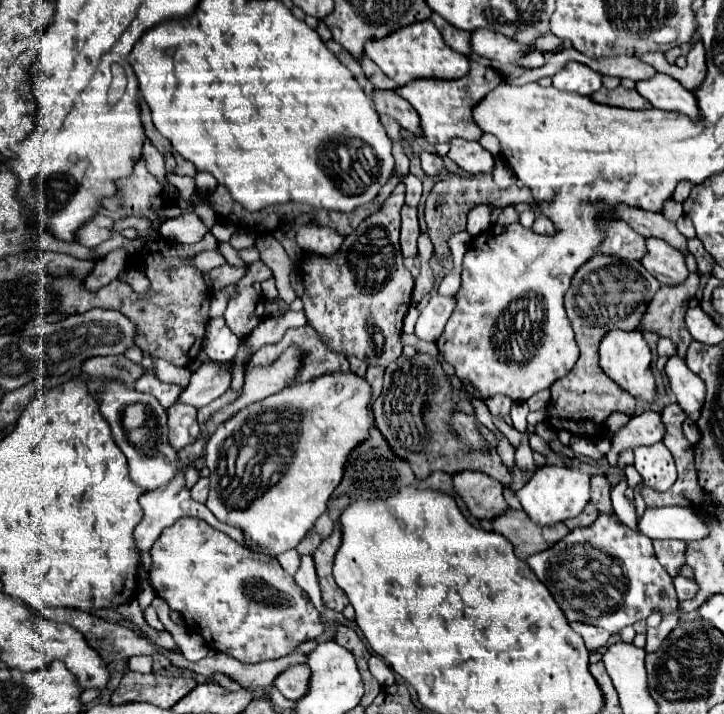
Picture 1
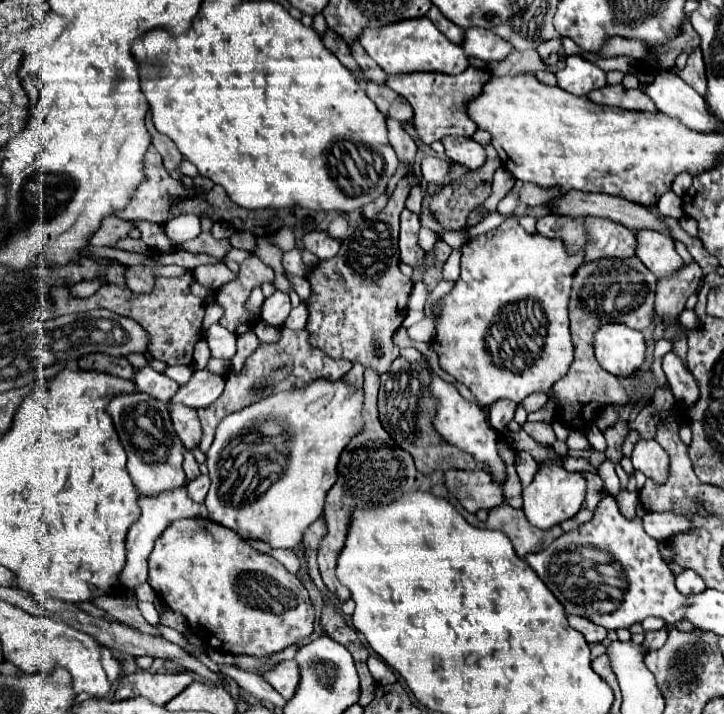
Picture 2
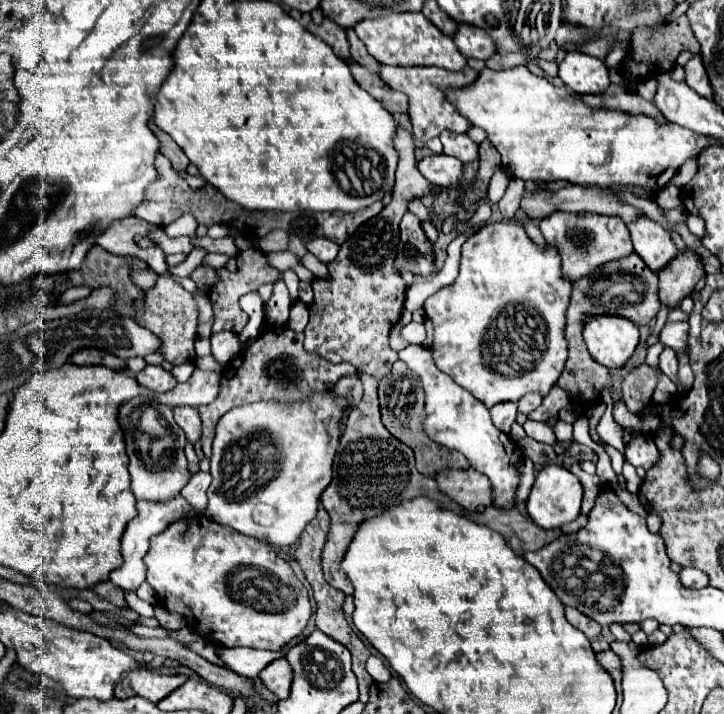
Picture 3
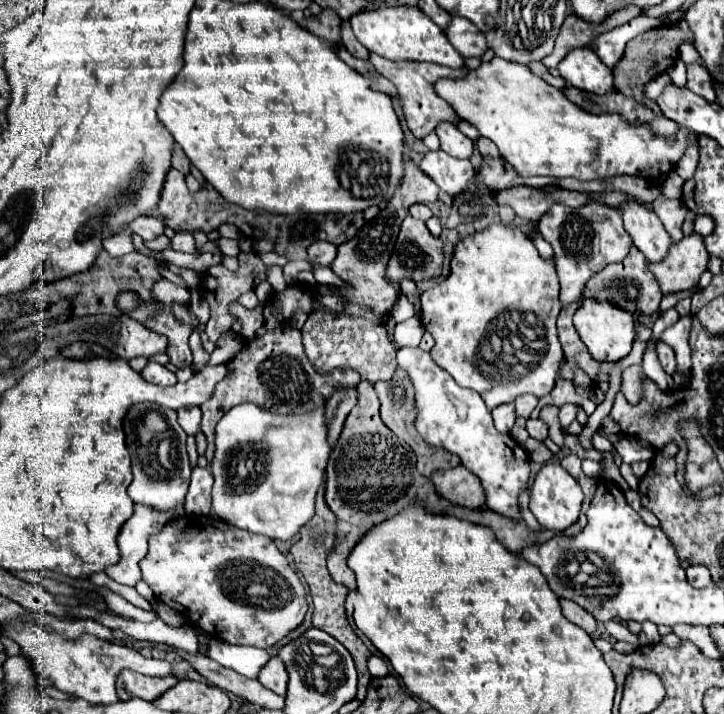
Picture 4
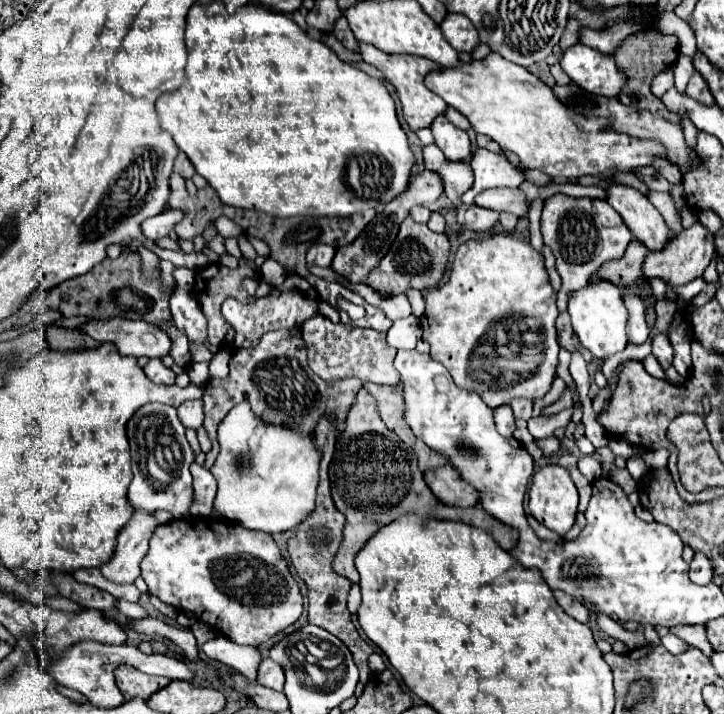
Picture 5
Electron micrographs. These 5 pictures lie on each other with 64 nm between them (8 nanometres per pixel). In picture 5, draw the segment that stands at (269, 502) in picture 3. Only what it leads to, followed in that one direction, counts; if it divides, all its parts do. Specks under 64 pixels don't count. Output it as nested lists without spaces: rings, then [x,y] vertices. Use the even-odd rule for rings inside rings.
[[[242,402],[234,406],[228,416],[218,426],[220,454],[212,466],[212,474],[218,482],[218,494],[214,500],[214,510],[224,518],[242,524],[250,530],[262,530],[268,534],[284,532],[296,528],[312,510],[318,486],[318,464],[320,454],[314,446],[312,434],[296,434],[286,428],[274,428],[254,418],[250,404]]]

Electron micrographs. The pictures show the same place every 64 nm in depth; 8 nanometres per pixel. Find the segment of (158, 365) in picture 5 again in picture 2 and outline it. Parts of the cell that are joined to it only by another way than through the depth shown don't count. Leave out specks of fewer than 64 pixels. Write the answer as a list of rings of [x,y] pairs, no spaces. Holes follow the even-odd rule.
[[[144,366],[142,370],[138,370],[134,374],[134,382],[140,392],[146,392],[152,398],[162,400],[162,402],[168,402],[178,390],[178,384],[174,380],[170,380],[162,372],[156,372],[152,366]]]

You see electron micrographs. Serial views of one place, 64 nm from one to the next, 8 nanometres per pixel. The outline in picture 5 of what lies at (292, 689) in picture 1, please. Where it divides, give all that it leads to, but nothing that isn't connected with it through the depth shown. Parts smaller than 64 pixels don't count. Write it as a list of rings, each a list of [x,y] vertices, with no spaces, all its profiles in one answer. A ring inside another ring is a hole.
[[[264,658],[258,666],[258,682],[262,686],[268,686],[272,690],[282,690],[284,686],[284,672],[282,666],[272,662],[270,658]]]

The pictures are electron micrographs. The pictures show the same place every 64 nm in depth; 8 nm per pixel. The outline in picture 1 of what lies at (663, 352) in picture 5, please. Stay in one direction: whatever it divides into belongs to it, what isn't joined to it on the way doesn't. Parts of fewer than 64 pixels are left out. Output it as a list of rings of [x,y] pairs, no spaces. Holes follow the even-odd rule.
[[[670,356],[666,362],[666,374],[670,380],[670,388],[676,394],[676,400],[680,408],[696,420],[700,414],[700,408],[704,404],[704,382],[686,366],[686,362],[678,356]]]

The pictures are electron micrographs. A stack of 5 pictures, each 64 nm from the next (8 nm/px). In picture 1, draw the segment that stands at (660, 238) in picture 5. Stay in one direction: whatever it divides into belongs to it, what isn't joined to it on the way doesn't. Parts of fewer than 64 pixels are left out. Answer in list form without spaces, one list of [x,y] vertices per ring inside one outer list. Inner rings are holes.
[[[646,238],[646,254],[640,262],[662,284],[680,284],[688,276],[682,252],[660,238]]]

